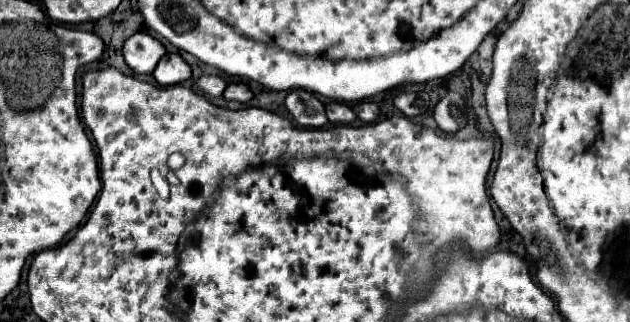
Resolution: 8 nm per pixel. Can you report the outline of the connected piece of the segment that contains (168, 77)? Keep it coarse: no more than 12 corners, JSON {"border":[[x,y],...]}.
{"border":[[166,54],[154,70],[162,86],[190,78],[190,66],[180,54]]}

